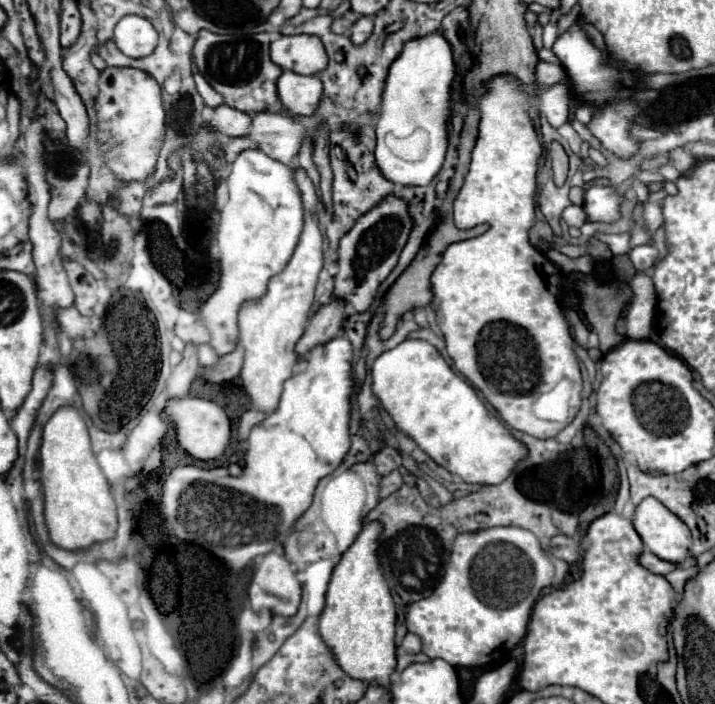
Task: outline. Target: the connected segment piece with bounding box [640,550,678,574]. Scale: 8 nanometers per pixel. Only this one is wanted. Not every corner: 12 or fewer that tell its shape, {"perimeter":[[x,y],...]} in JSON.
{"perimeter":[[650,550],[640,556],[640,564],[654,574],[668,574],[678,564],[666,562]]}

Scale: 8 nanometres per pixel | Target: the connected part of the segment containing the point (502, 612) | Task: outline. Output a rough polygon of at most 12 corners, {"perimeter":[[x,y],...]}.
{"perimeter":[[530,530],[458,534],[410,604],[422,652],[462,668],[526,634],[554,566]]}

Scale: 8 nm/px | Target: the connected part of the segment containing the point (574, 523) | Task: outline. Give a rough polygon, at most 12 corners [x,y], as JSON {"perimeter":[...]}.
{"perimeter":[[560,510],[552,512],[552,522],[566,536],[578,530],[578,516]]}

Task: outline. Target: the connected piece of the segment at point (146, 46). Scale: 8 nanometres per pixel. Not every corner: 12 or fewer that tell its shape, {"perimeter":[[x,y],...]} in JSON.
{"perimeter":[[128,14],[114,42],[126,56],[156,48],[158,32],[146,18]]}

